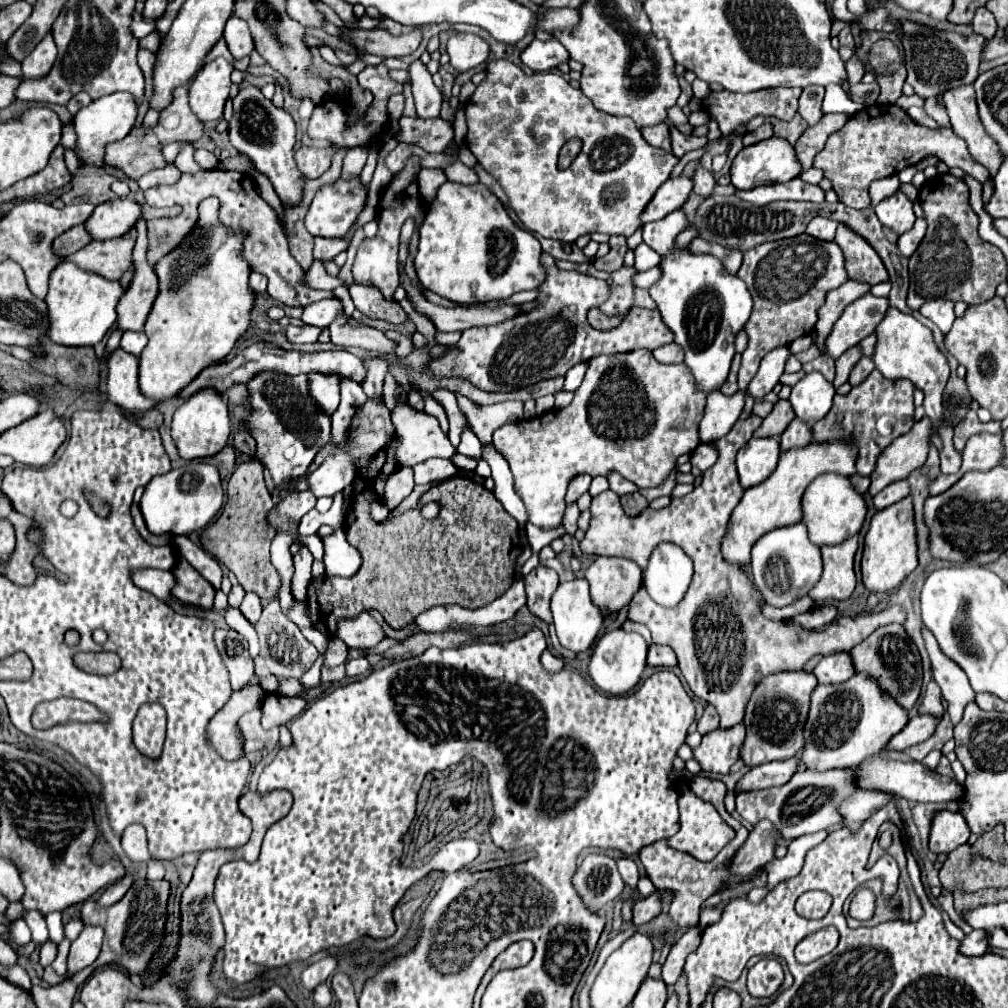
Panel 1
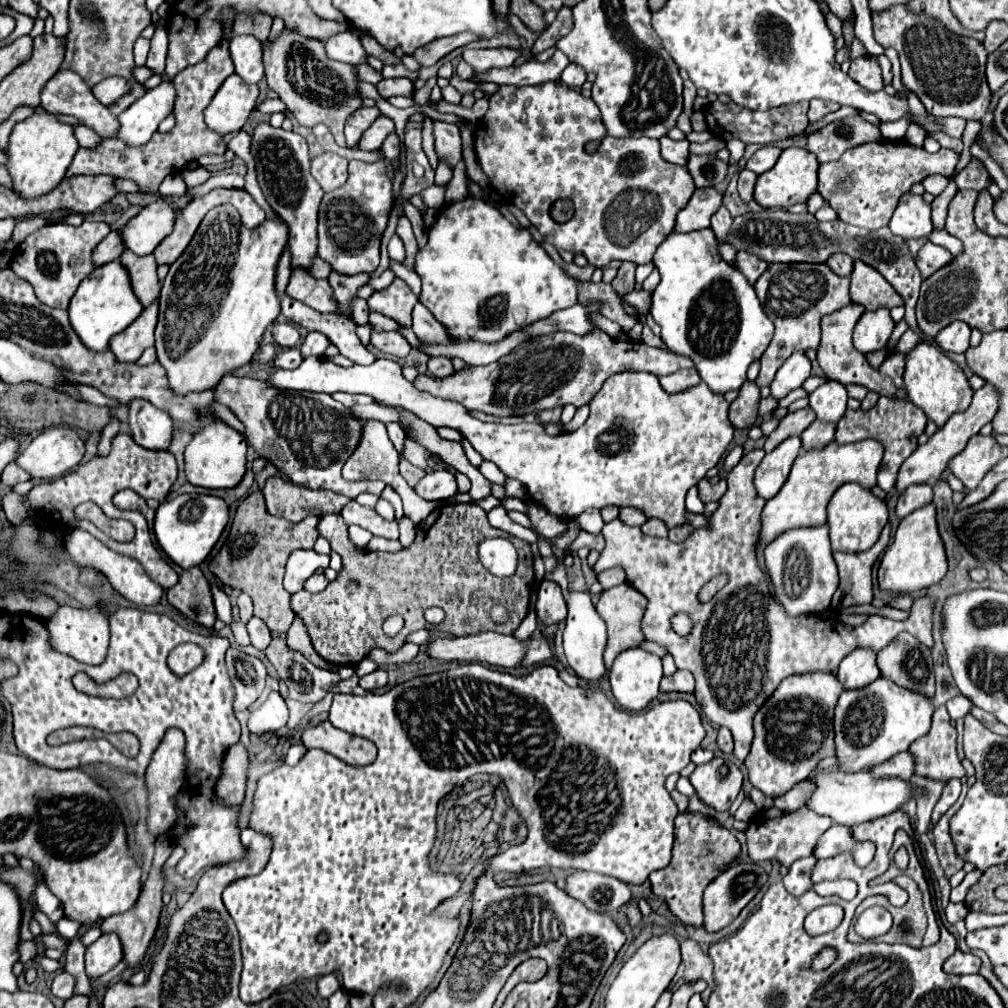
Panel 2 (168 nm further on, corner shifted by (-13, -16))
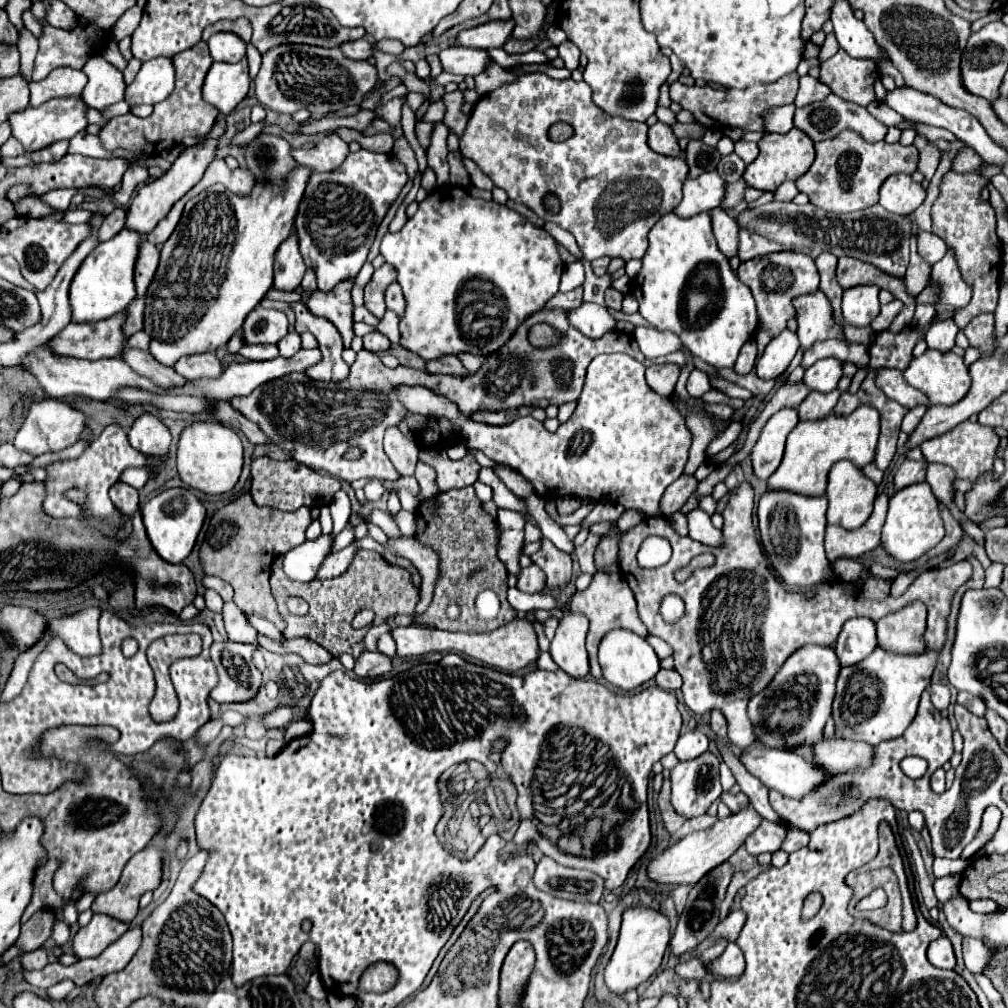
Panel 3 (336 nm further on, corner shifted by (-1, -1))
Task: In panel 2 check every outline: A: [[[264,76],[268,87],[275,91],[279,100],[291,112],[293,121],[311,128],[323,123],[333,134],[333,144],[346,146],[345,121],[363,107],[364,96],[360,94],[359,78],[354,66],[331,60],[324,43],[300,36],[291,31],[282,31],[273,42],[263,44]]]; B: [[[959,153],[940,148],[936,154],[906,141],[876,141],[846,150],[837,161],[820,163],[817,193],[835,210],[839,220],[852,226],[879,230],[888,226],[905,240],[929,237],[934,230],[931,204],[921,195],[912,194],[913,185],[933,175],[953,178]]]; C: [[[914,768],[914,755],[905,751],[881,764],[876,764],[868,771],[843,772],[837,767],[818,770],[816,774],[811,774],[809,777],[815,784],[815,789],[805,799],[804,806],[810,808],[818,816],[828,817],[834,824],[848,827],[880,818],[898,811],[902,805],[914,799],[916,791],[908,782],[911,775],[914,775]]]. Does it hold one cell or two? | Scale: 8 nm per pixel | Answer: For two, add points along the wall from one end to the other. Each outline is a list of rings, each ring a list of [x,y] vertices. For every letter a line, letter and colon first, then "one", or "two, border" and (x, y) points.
A: one
B: two, border (910, 191), (907, 191), (896, 203), (888, 220), (888, 225)
C: two, border (868, 770), (875, 778), (899, 777), (907, 781)

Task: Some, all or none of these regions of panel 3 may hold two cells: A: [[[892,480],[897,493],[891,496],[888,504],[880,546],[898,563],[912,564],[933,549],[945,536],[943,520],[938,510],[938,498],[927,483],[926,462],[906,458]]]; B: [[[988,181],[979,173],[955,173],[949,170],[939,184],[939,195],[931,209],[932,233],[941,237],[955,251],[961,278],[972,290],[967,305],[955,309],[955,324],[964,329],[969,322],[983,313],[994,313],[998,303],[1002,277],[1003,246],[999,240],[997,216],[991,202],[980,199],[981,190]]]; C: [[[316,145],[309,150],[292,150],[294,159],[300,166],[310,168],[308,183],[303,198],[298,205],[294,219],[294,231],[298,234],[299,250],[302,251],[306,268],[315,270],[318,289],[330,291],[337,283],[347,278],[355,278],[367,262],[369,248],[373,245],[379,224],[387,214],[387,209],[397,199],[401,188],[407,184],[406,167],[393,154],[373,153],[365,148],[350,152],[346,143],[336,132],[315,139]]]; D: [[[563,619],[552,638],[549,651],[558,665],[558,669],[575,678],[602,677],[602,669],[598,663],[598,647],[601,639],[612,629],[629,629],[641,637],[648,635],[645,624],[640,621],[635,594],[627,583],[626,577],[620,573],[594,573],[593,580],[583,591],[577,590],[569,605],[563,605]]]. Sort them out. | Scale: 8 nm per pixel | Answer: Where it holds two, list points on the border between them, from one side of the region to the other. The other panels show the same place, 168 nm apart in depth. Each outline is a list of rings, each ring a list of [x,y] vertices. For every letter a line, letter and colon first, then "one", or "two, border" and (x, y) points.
A: two, border (925, 480), (909, 484), (895, 491)
B: one
C: two, border (350, 152), (334, 169), (312, 172)
D: two, border (563, 610), (582, 612), (588, 620), (584, 647), (588, 658), (589, 676)

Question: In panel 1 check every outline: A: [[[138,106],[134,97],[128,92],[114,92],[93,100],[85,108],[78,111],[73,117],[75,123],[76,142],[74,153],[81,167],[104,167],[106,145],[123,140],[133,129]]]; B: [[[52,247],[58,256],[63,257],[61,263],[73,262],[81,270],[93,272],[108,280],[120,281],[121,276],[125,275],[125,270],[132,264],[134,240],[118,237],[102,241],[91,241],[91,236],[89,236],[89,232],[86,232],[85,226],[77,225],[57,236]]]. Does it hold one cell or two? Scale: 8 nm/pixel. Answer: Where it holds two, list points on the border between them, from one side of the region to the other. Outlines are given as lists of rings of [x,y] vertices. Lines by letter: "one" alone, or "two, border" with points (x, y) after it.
A: one
B: two, border (90, 242), (72, 254), (63, 257)

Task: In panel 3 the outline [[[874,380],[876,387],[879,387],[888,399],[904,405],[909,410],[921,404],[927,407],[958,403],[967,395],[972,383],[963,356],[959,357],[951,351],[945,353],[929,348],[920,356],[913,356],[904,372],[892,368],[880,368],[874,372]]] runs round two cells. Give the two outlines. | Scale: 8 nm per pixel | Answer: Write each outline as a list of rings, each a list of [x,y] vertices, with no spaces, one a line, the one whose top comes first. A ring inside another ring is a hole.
[[[929,348],[920,356],[913,356],[911,358],[907,369],[904,369],[903,375],[904,380],[911,387],[915,387],[920,393],[924,393],[928,400],[928,406],[958,403],[960,399],[967,395],[972,383],[968,366],[965,366],[963,356],[959,357],[951,351],[945,353]]]
[[[880,368],[874,372],[876,387],[881,389],[882,393],[888,399],[904,405],[904,407],[915,408],[916,405],[927,407],[928,400],[924,393],[920,393],[915,387],[911,387],[904,380],[903,372],[892,368]]]

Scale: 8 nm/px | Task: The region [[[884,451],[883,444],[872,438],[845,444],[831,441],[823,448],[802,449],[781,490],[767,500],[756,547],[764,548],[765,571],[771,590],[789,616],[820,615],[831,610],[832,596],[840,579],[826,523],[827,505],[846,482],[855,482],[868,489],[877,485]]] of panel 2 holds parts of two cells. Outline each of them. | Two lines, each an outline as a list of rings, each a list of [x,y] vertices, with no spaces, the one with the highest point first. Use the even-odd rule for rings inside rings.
[[[872,438],[845,444],[831,441],[823,448],[802,449],[792,464],[785,484],[764,506],[756,547],[767,546],[783,532],[791,529],[819,527],[826,524],[827,505],[842,484],[855,482],[868,489],[877,485],[878,468],[884,451],[883,444]]]
[[[827,523],[783,532],[763,548],[765,571],[770,579],[771,590],[789,616],[820,615],[831,610],[832,596],[839,587],[840,579],[833,560]]]

